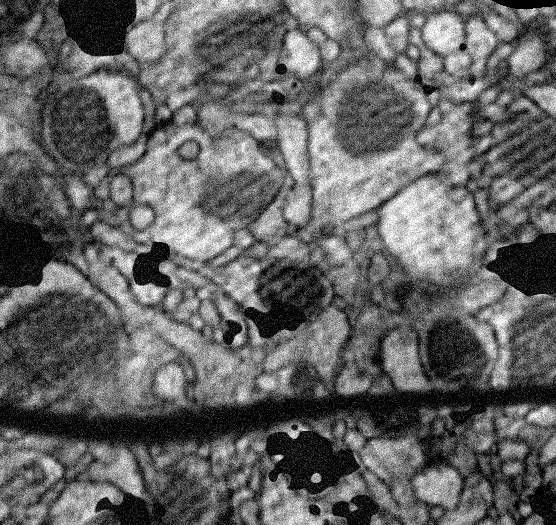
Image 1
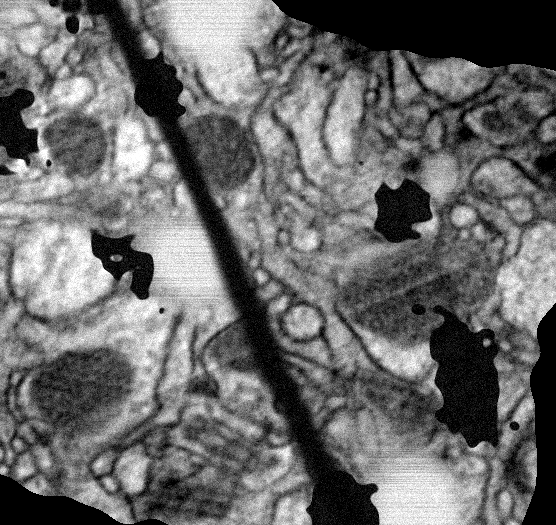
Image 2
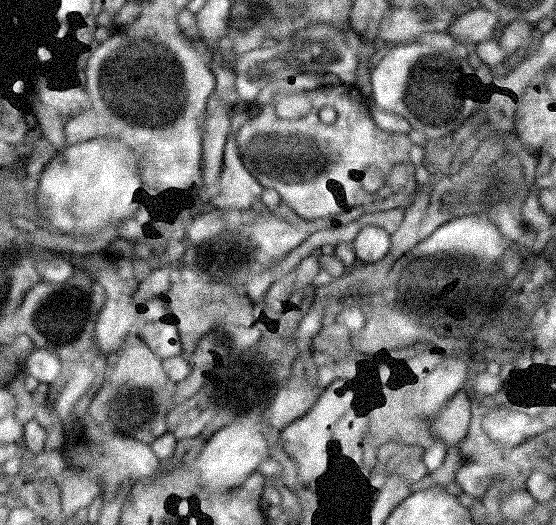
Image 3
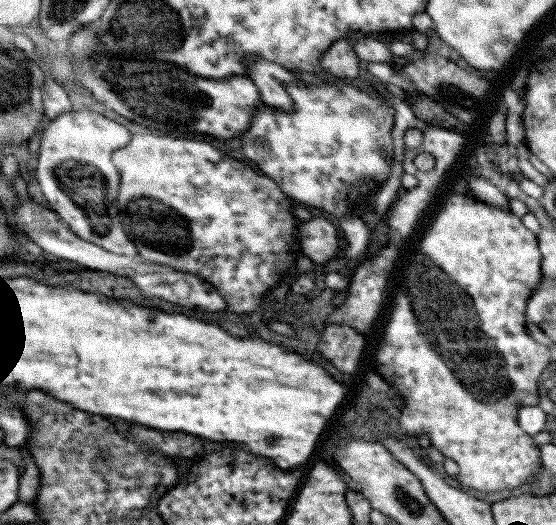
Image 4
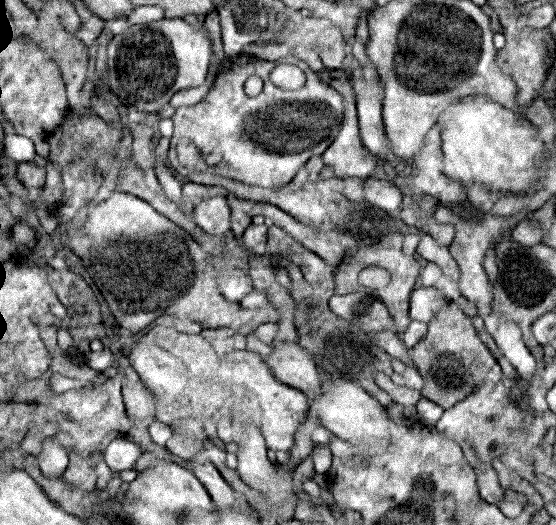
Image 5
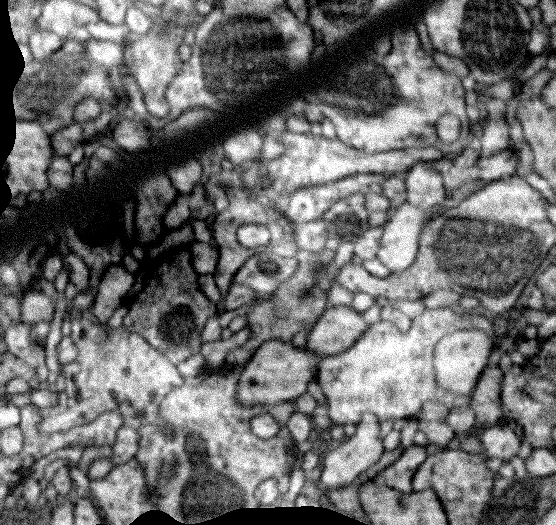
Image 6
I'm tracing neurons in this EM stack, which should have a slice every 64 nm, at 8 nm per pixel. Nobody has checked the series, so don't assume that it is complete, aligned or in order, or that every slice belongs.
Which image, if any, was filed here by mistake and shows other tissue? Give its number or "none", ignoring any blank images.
4

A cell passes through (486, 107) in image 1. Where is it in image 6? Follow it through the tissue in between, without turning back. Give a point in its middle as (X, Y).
(105, 54)

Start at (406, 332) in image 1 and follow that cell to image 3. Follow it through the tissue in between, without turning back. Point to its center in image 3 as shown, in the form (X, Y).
(116, 318)

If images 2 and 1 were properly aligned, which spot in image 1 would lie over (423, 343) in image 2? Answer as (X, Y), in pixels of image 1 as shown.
(31, 303)

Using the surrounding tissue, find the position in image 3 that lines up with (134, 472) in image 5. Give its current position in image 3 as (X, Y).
(460, 497)

